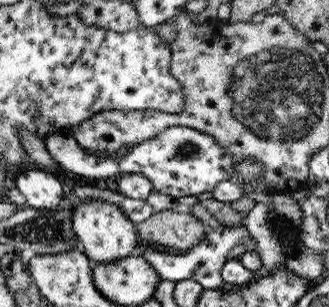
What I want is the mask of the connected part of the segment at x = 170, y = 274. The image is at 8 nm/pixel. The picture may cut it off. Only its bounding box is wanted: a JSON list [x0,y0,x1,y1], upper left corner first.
[136,226,256,289]

